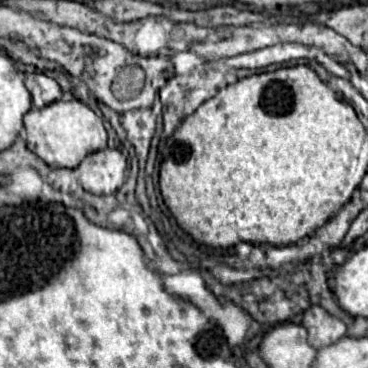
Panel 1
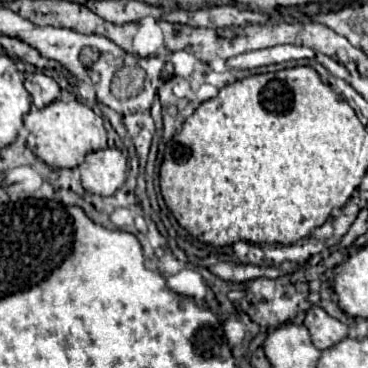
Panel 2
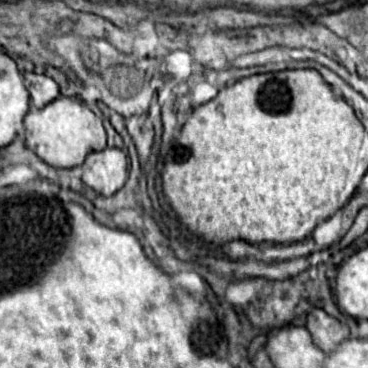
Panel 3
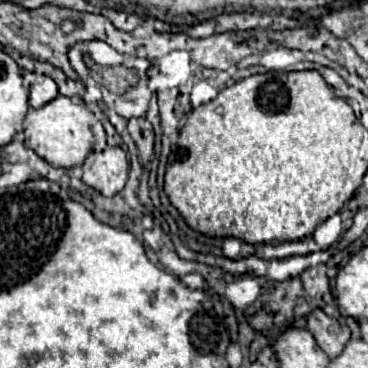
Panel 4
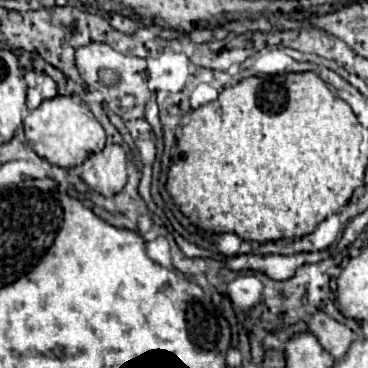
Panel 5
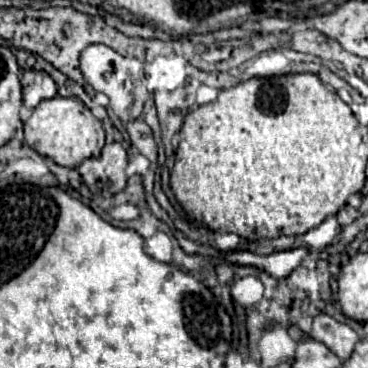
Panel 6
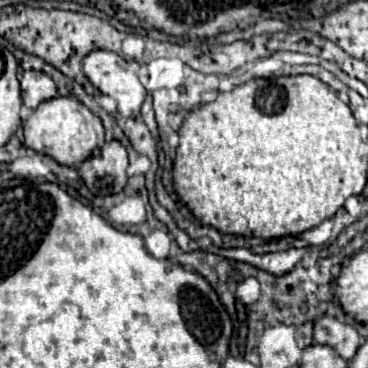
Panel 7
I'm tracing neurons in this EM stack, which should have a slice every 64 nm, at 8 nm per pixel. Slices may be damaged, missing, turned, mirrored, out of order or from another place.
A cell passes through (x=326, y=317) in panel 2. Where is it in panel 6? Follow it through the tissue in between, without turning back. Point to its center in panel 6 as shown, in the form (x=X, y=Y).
(x=340, y=339)

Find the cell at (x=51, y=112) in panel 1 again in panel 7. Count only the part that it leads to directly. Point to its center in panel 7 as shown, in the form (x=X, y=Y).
(x=64, y=129)

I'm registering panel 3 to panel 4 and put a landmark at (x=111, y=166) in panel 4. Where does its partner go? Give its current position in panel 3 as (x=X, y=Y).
(x=111, y=166)

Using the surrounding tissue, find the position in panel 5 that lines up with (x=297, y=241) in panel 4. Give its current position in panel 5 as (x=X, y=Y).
(x=297, y=241)

